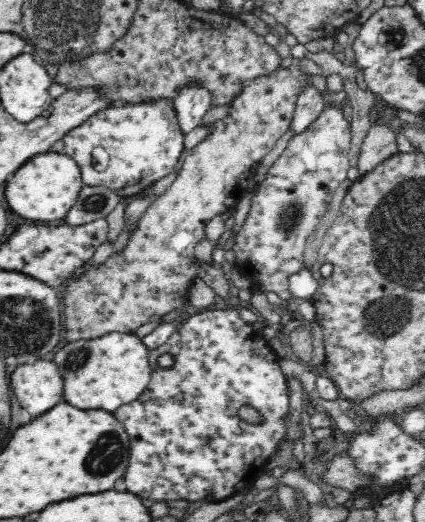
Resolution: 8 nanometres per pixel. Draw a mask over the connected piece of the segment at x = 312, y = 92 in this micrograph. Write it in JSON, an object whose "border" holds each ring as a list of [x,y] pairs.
{"border":[[[312,84],[306,86],[298,95],[290,128],[296,134],[306,130],[320,116],[324,107],[324,97],[320,95],[320,91]]]}

